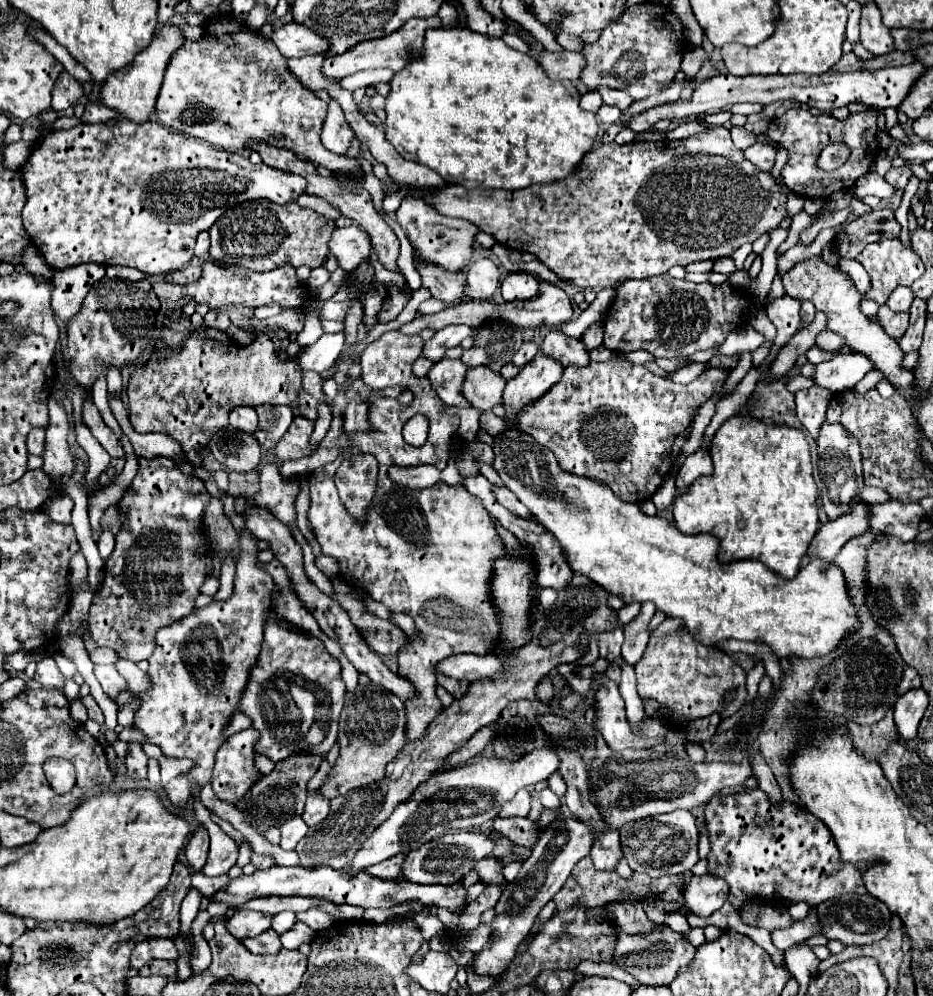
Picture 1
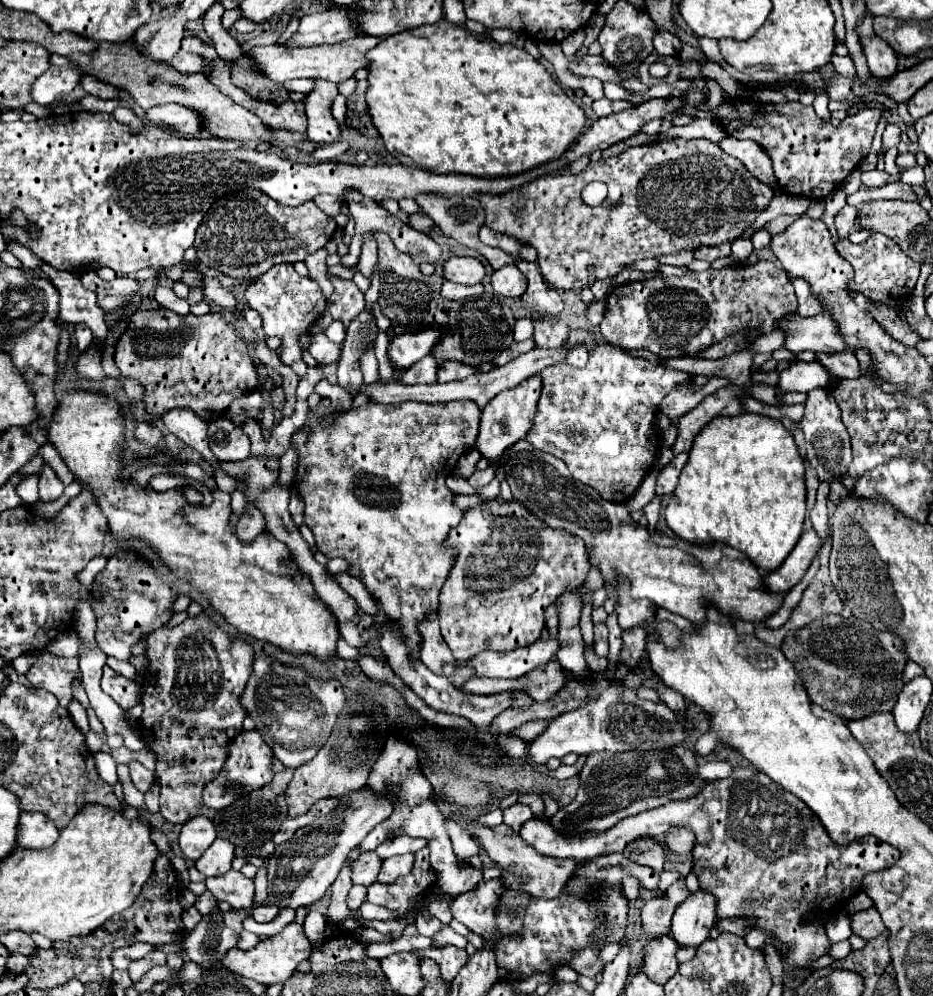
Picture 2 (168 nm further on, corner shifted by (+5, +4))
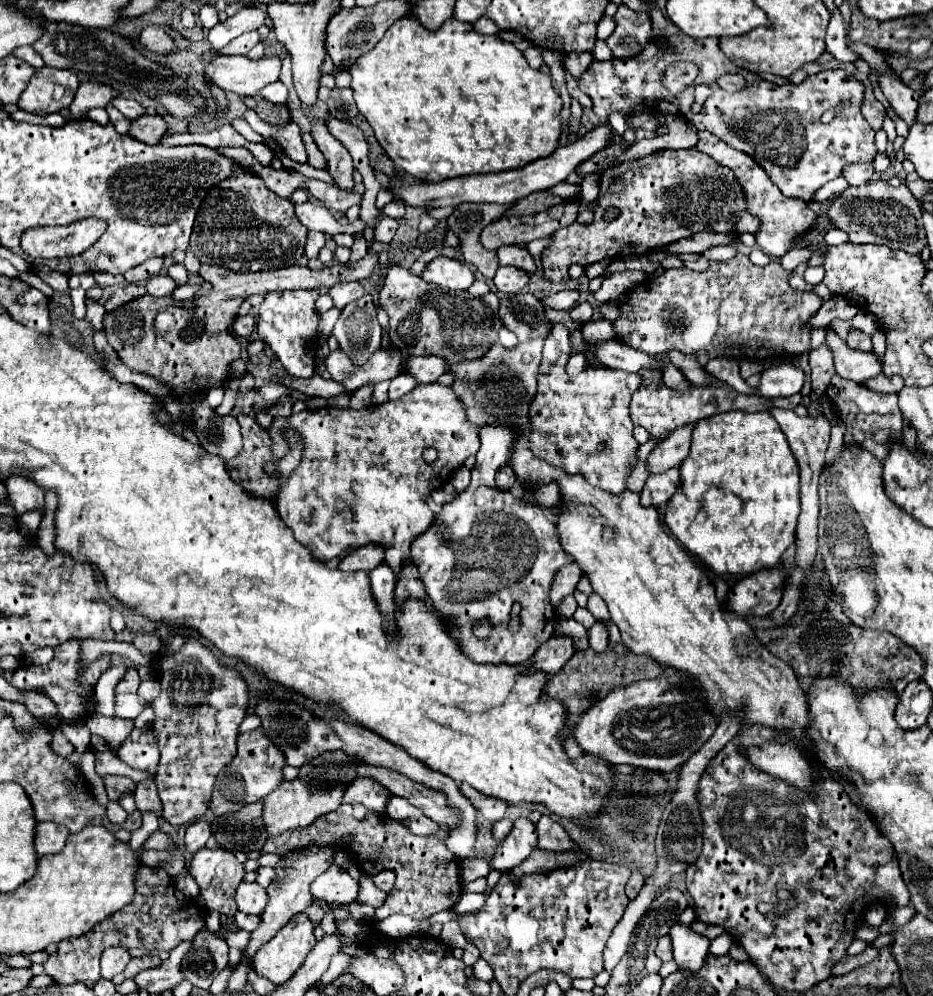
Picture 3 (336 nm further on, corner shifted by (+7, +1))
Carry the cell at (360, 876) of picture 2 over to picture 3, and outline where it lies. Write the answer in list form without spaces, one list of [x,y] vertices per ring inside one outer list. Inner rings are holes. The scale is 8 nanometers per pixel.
[[[331,866],[327,872],[323,872],[323,876],[317,876],[311,882],[311,894],[335,906],[353,902],[357,898],[357,892],[359,892],[357,880],[351,878],[347,870],[339,866]]]

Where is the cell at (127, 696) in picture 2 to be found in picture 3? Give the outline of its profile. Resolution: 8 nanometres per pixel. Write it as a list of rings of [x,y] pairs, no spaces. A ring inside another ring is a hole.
[[[131,668],[131,670],[127,670],[127,672],[125,672],[125,678],[119,682],[117,692],[137,692],[139,682],[141,682],[141,680],[139,680],[137,670],[135,670],[135,668]]]

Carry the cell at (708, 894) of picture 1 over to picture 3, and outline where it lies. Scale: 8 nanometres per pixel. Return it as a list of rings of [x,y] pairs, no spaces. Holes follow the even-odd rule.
[[[683,924],[671,926],[669,936],[673,940],[673,954],[679,970],[687,972],[701,970],[709,952],[709,940]]]

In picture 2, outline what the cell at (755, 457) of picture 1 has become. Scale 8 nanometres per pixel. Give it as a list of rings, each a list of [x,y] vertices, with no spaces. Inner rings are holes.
[[[741,413],[735,417],[717,417],[695,437],[689,451],[689,463],[683,467],[679,485],[665,507],[669,529],[691,543],[721,541],[745,553],[759,569],[771,573],[779,569],[803,533],[807,513],[805,459],[801,457],[791,431],[777,419]]]

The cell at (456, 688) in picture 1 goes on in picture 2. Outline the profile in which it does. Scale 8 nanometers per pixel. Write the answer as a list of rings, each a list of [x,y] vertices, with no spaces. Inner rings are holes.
[[[431,617],[427,623],[419,623],[419,633],[423,635],[423,649],[421,649],[421,661],[435,673],[443,675],[443,665],[457,665],[455,657],[451,655],[449,647],[445,645],[441,633],[439,633],[439,617]]]

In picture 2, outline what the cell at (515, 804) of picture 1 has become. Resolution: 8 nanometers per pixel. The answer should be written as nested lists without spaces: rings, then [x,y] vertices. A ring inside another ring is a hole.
[[[515,803],[515,805],[507,807],[507,809],[503,809],[503,821],[505,821],[507,825],[511,825],[515,831],[519,829],[519,825],[521,825],[523,821],[527,821],[527,819],[531,819],[531,817],[533,817],[531,809],[529,809],[527,805],[523,805],[523,803]]]

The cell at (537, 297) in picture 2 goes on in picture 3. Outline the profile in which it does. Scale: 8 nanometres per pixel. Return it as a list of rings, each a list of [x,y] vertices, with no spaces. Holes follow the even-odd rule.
[[[505,244],[505,246],[503,246],[503,248],[499,248],[497,252],[499,252],[499,262],[501,262],[503,266],[517,266],[517,268],[521,268],[521,270],[529,272],[529,274],[533,274],[533,272],[535,272],[533,256],[531,256],[527,250]]]

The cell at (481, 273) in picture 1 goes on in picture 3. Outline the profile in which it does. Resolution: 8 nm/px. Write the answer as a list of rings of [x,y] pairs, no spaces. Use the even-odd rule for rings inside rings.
[[[445,256],[433,258],[421,272],[421,278],[429,284],[449,290],[467,290],[475,280],[473,270],[467,264],[461,264],[459,260]]]

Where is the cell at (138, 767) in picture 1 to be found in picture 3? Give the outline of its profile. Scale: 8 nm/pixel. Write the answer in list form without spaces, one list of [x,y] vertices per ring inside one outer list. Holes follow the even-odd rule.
[[[143,780],[137,784],[137,790],[135,790],[135,804],[137,804],[137,810],[139,812],[155,812],[157,816],[161,816],[161,800],[159,800],[159,794],[157,794],[157,786],[153,780]]]

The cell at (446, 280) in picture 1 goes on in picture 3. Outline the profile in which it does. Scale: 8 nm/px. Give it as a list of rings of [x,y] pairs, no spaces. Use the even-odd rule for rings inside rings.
[[[313,122],[311,124],[311,136],[313,142],[317,144],[317,148],[323,152],[323,156],[327,158],[329,164],[329,174],[333,176],[333,180],[337,182],[339,188],[353,188],[353,160],[351,154],[347,152],[347,148],[335,140],[327,126],[323,122]]]

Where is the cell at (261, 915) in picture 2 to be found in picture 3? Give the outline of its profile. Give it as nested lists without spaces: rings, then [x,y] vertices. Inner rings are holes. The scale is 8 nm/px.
[[[237,912],[235,914],[235,924],[241,928],[241,930],[247,930],[247,932],[253,932],[259,924],[259,916],[251,916],[251,914],[243,914],[243,912]]]

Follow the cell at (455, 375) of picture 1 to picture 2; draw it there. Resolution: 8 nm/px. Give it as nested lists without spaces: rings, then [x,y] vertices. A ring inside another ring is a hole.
[[[433,355],[423,357],[421,361],[417,361],[417,365],[409,367],[409,371],[403,375],[403,383],[407,385],[415,385],[415,383],[425,383],[425,385],[433,385],[437,383],[437,359]]]

